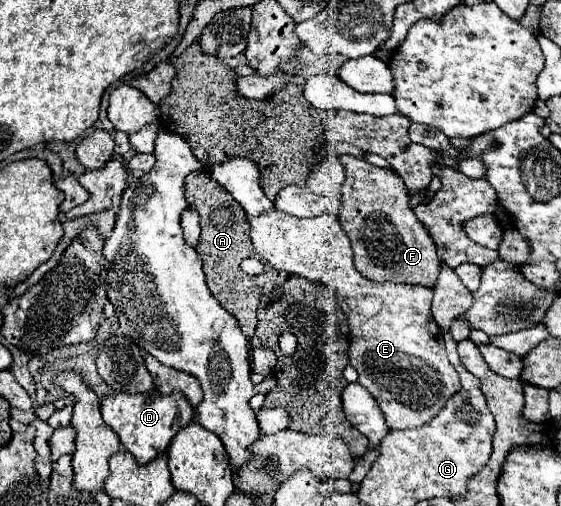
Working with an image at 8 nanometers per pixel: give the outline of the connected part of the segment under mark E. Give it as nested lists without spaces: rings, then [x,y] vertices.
[[[273,210],[259,218],[251,218],[251,240],[261,260],[271,264],[273,268],[283,270],[287,274],[303,276],[311,282],[323,282],[333,288],[335,302],[339,304],[349,322],[349,364],[357,370],[359,384],[363,384],[377,400],[389,430],[425,426],[445,406],[445,402],[459,392],[459,374],[449,364],[445,354],[443,332],[431,318],[433,290],[427,286],[411,284],[379,284],[363,278],[363,274],[355,270],[351,242],[349,236],[343,232],[337,214],[329,212],[315,218],[295,218],[281,210]]]

